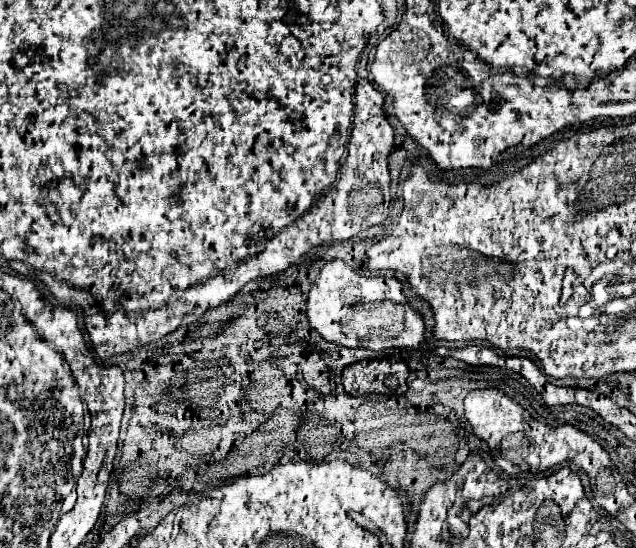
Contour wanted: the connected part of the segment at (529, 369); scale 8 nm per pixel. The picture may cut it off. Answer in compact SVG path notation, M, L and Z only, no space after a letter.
M522 365L522 371L520 371L532 385L536 385L536 383L540 383L540 381L544 381L546 385L550 385L548 381L546 381L546 377L544 377L544 373L536 367L536 365Z

